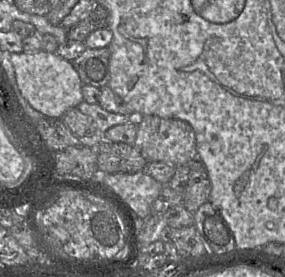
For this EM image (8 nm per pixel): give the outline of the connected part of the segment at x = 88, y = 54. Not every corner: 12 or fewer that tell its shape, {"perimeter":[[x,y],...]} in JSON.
{"perimeter":[[86,48],[71,61],[82,84],[108,86],[110,50]]}

